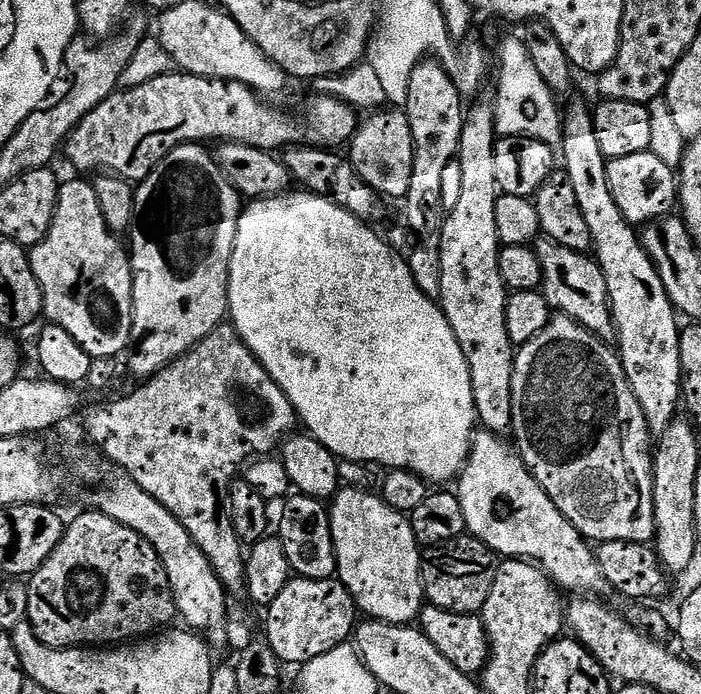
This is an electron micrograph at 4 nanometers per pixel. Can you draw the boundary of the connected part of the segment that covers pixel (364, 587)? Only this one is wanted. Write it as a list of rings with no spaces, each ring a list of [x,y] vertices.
[[[341,487],[336,495],[330,501],[330,526],[332,527],[332,541],[334,542],[334,550],[336,551],[336,571],[340,583],[346,586],[346,590],[352,596],[353,602],[357,609],[365,617],[381,620],[387,624],[407,624],[411,625],[413,621],[419,617],[421,608],[425,607],[426,597],[424,594],[424,583],[420,577],[420,557],[422,555],[422,545],[414,538],[414,530],[412,529],[412,521],[407,515],[398,510],[394,510],[385,502],[383,495],[372,492],[363,492],[360,488]]]

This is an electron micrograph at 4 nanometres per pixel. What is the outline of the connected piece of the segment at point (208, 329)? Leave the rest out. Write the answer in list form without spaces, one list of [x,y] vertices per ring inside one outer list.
[[[199,143],[181,144],[173,152],[166,154],[166,158],[162,158],[162,162],[158,162],[158,166],[154,166],[151,174],[145,180],[139,181],[136,188],[134,218],[132,219],[132,227],[126,233],[127,239],[132,239],[132,248],[130,244],[132,329],[130,330],[130,342],[126,349],[126,357],[128,356],[129,370],[137,376],[137,381],[140,382],[147,380],[149,376],[158,375],[161,368],[167,368],[169,364],[173,364],[175,360],[179,360],[180,357],[186,355],[194,345],[202,342],[202,338],[206,338],[216,327],[225,323],[228,316],[228,267],[230,266],[230,258],[234,254],[234,238],[238,234],[242,197],[237,192],[236,187],[222,174],[222,170],[216,164],[215,155],[211,151],[207,152],[204,148],[207,147],[201,146]]]

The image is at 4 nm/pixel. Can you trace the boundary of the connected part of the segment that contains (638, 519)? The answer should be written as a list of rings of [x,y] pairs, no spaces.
[[[560,314],[555,318],[549,320],[547,326],[538,333],[534,338],[530,338],[530,342],[519,345],[518,351],[515,353],[512,362],[512,426],[510,429],[511,435],[516,435],[514,439],[515,447],[518,449],[518,455],[524,459],[524,465],[531,472],[532,477],[540,483],[542,490],[546,490],[546,494],[554,502],[554,506],[558,506],[558,510],[577,528],[580,533],[583,534],[584,539],[589,542],[614,542],[615,540],[621,540],[622,542],[648,544],[649,541],[655,537],[656,534],[656,519],[654,518],[654,498],[652,497],[652,461],[654,459],[654,437],[651,432],[648,431],[648,423],[644,417],[644,411],[642,406],[638,406],[638,398],[634,398],[632,388],[628,384],[628,379],[624,373],[624,368],[620,365],[619,355],[615,351],[612,352],[605,341],[597,338],[593,332],[586,330],[578,322],[568,319],[567,316]]]

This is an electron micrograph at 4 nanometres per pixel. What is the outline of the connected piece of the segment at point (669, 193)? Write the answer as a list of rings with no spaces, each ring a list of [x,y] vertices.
[[[651,151],[608,160],[608,181],[610,194],[614,194],[614,202],[618,202],[618,210],[622,210],[622,214],[633,226],[651,224],[653,220],[669,215],[677,207],[677,173]]]

